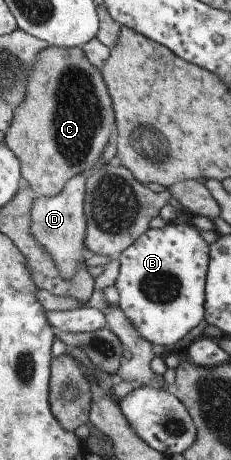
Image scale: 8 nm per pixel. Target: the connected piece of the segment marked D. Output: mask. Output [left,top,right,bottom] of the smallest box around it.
[32,174,92,278]

